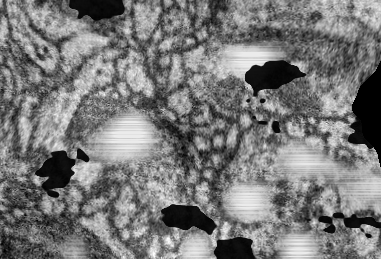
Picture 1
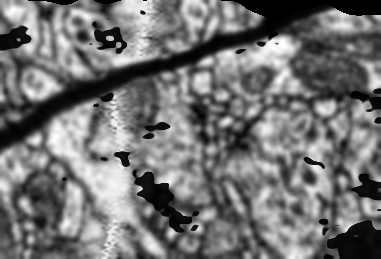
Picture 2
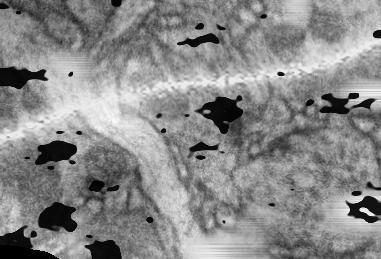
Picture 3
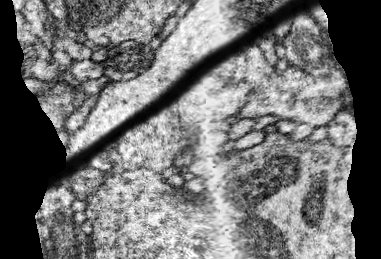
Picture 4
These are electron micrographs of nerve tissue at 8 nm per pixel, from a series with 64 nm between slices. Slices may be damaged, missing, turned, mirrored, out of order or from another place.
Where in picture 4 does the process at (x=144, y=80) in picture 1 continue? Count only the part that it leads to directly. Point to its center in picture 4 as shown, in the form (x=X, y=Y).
(x=295, y=97)

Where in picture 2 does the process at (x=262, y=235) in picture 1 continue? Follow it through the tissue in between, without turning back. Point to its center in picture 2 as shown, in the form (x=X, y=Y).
(x=284, y=175)

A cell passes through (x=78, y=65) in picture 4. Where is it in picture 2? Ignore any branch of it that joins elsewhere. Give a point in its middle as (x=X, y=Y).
(x=70, y=223)

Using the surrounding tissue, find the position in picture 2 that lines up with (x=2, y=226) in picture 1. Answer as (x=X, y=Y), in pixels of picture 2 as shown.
(x=17, y=247)

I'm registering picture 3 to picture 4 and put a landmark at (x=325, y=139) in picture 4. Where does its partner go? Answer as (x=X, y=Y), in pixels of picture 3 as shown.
(x=264, y=0)

